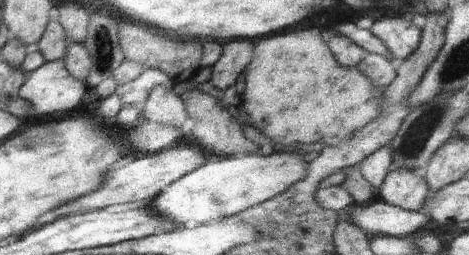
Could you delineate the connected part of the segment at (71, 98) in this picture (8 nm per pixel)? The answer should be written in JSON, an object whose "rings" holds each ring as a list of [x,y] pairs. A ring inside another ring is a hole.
{"rings":[[[64,59],[46,61],[36,68],[21,88],[21,96],[32,104],[33,116],[59,116],[79,106],[85,84],[66,69]]]}

